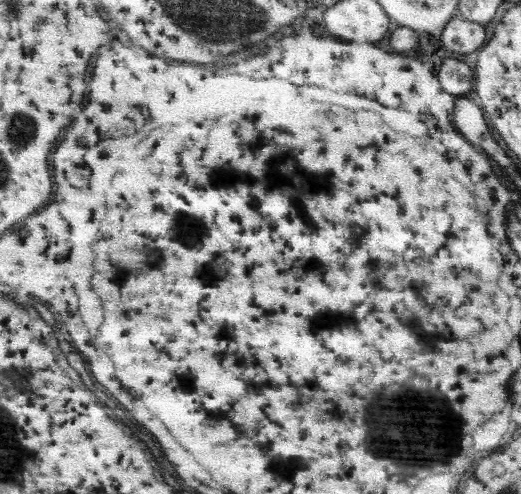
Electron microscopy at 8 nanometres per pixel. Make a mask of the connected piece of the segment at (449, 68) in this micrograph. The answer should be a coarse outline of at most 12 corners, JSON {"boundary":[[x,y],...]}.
{"boundary":[[460,56],[438,68],[440,88],[462,96],[472,88],[472,72]]}

